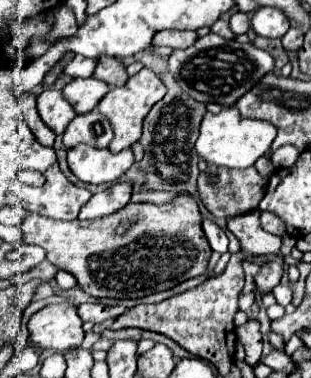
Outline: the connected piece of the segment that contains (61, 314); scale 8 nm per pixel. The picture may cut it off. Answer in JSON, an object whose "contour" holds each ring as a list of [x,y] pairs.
{"contour":[[[71,303],[47,305],[29,319],[31,341],[41,349],[69,351],[83,341],[83,321],[77,315],[77,307]]]}

